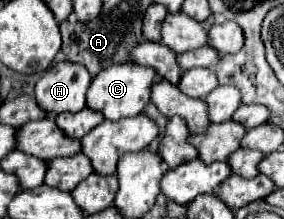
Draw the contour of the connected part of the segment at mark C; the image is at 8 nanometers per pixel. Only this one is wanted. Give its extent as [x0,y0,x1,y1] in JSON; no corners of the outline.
[87,62,155,120]

